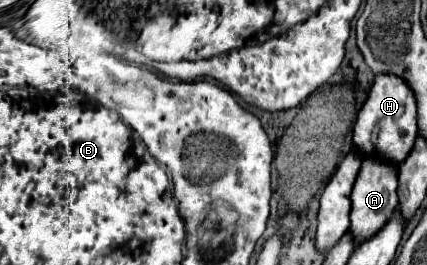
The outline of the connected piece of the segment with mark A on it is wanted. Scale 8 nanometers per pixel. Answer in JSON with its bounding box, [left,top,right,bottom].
[349,157,397,245]

